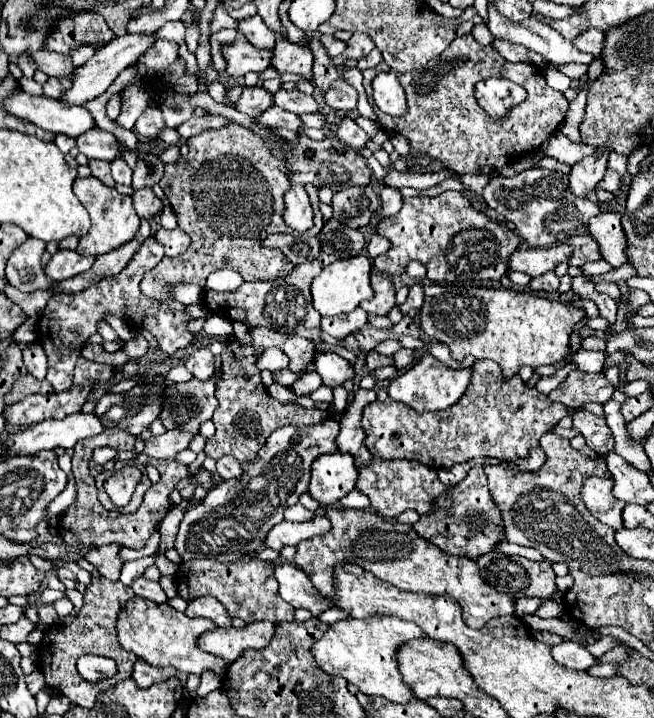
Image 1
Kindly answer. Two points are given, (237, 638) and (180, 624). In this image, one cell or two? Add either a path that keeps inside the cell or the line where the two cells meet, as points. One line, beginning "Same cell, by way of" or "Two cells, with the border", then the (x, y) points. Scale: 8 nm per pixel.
Two cells, with the border (216, 627), (215, 630), (204, 633), (199, 638), (198, 645), (206, 653), (226, 659), (231, 664)

